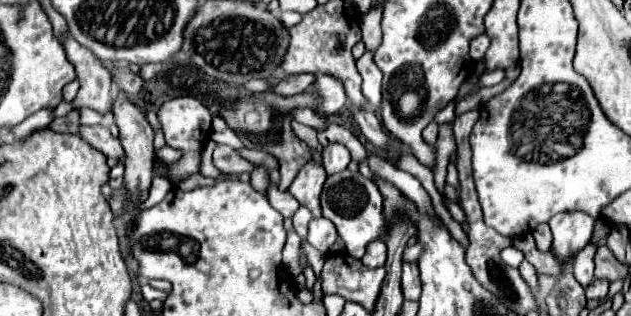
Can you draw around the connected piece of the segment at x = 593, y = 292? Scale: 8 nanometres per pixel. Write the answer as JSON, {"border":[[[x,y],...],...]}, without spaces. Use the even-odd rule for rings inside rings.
{"border":[[[594,279],[588,287],[586,287],[586,297],[588,299],[606,299],[608,295],[608,281],[600,281],[600,279]]]}

